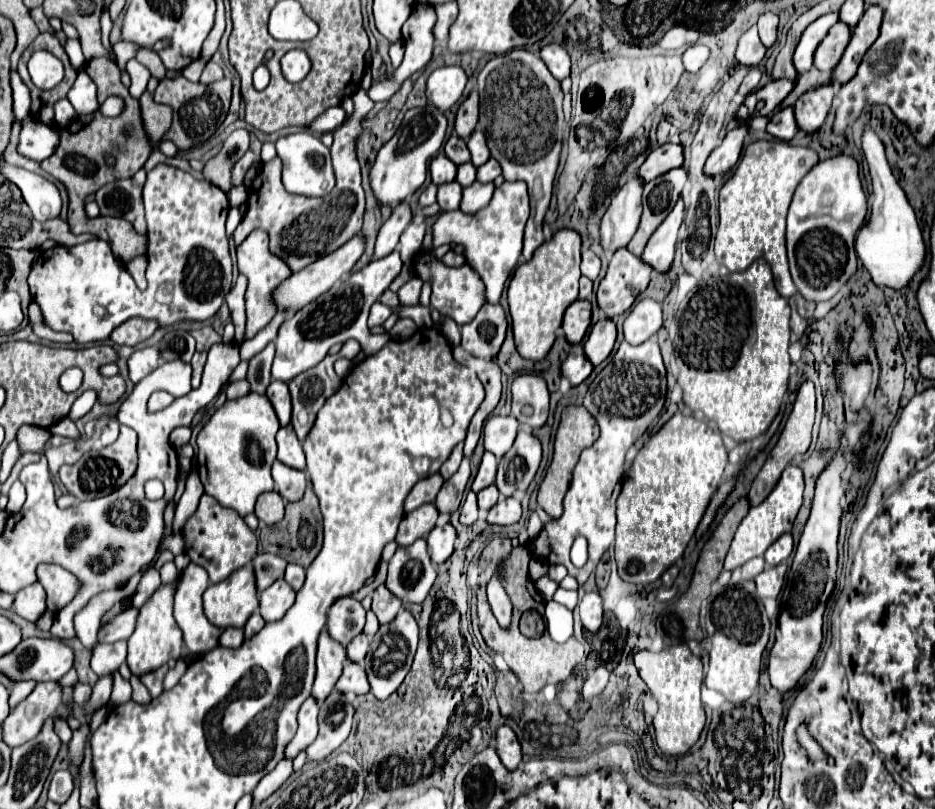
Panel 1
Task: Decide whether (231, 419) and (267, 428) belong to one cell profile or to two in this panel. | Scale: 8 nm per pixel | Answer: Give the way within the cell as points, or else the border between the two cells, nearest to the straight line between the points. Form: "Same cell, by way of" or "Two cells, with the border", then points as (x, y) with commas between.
Same cell, by way of (249, 422)

